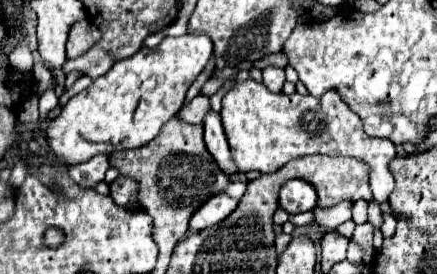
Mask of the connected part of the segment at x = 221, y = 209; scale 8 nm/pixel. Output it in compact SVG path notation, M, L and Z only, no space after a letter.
M224 191L218 193L218 197L210 197L204 205L200 205L194 215L190 217L190 227L196 231L202 231L210 225L216 225L218 221L226 219L234 209L236 209L238 201L228 197Z

